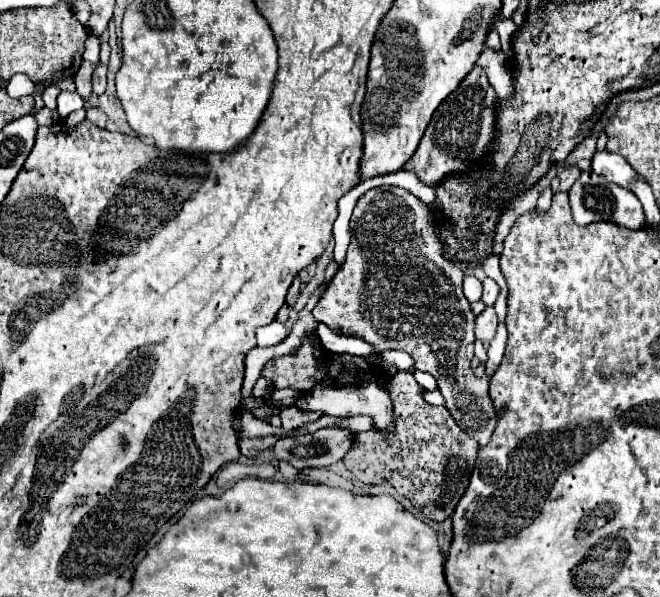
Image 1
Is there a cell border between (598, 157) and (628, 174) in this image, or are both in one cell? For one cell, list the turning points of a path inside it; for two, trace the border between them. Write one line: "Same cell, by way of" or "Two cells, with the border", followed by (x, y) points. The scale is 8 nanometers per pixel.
Same cell, by way of (613, 167)

